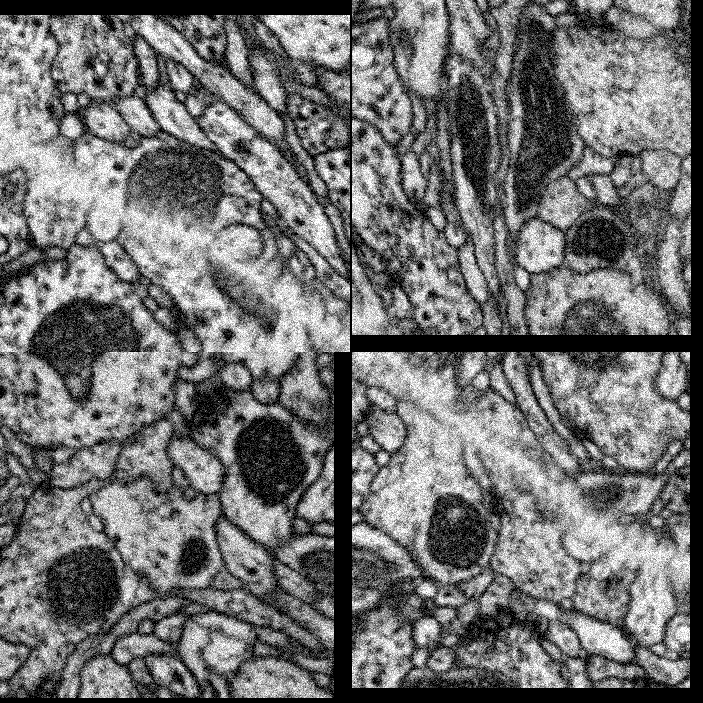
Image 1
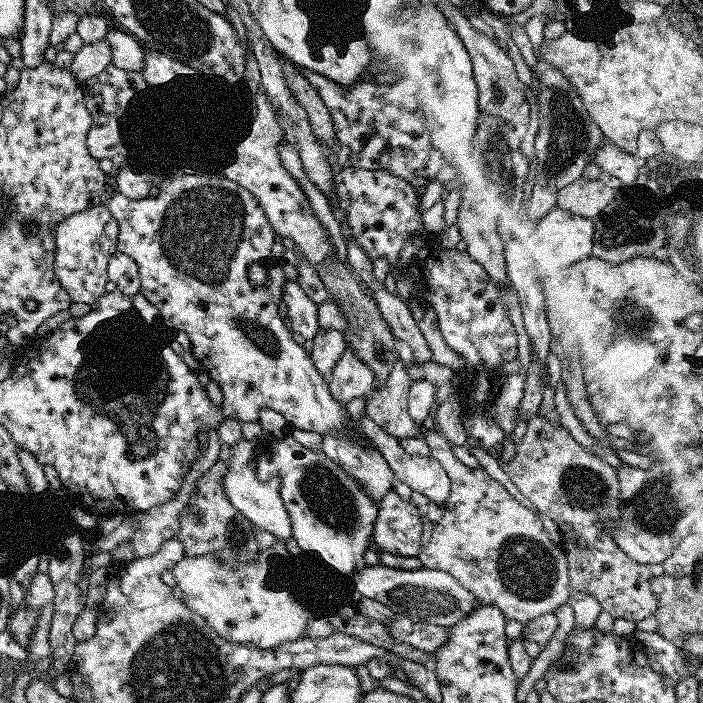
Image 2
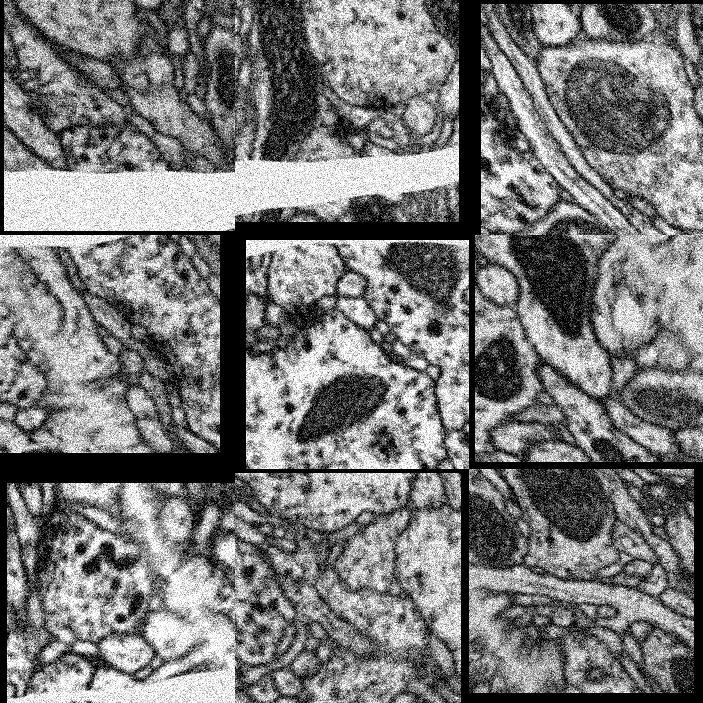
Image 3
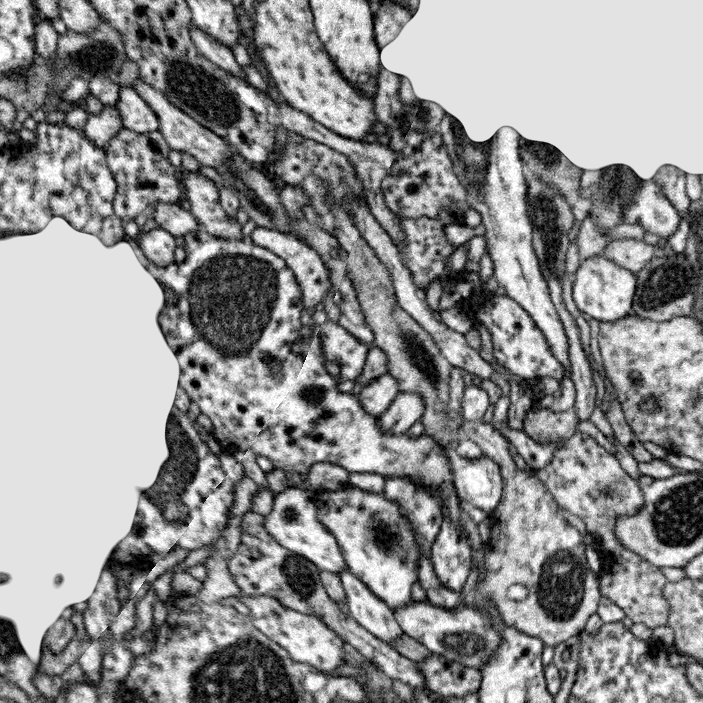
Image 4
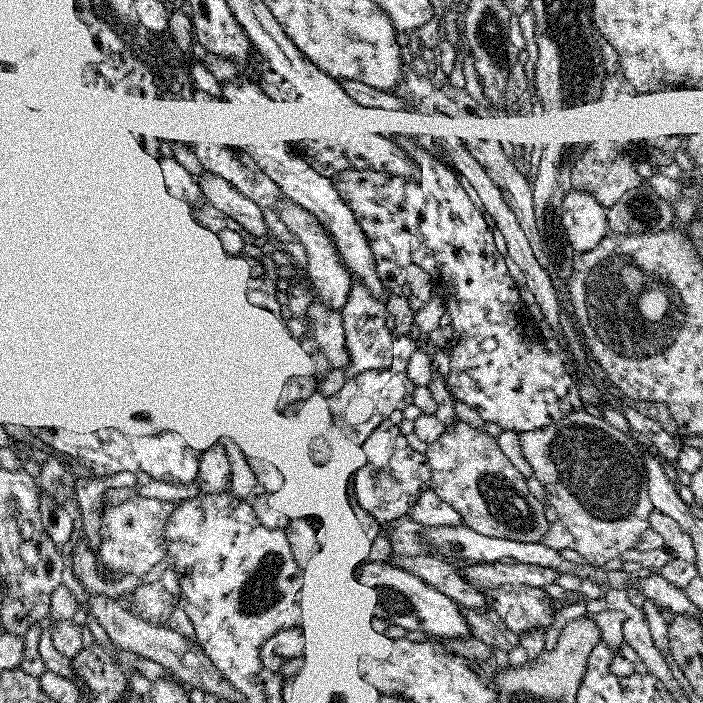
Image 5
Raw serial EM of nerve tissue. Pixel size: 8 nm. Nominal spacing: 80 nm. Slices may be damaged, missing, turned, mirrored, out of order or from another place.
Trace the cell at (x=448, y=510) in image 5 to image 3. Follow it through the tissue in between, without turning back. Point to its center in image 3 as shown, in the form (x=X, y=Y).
(x=664, y=349)

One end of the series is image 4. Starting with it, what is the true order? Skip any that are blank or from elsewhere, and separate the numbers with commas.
4, 2, 1, 3, 5

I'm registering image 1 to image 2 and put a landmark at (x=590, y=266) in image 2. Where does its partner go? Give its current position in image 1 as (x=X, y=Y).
(x=558, y=278)

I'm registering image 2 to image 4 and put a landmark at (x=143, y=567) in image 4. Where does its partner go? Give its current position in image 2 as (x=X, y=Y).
(x=108, y=510)

